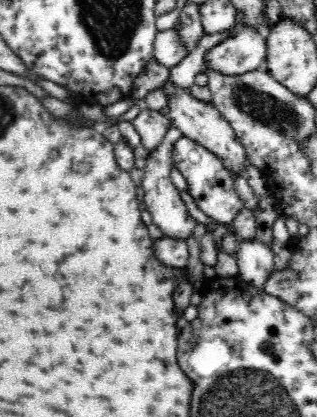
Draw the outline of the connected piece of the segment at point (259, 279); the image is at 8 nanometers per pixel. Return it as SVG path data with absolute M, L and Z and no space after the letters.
M258 239L239 240L239 249L234 256L239 268L238 276L254 287L263 288L275 270L271 245Z

